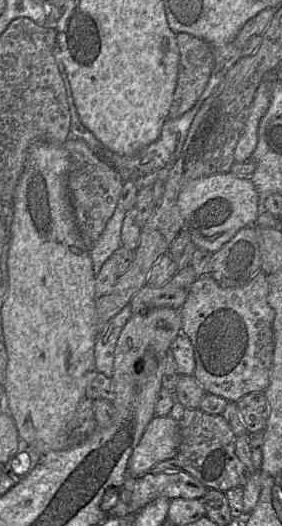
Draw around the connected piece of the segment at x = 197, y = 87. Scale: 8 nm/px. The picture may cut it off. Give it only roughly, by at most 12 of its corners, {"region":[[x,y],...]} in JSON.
{"region":[[176,34],[180,62],[169,119],[194,106],[214,67],[210,44]]}

